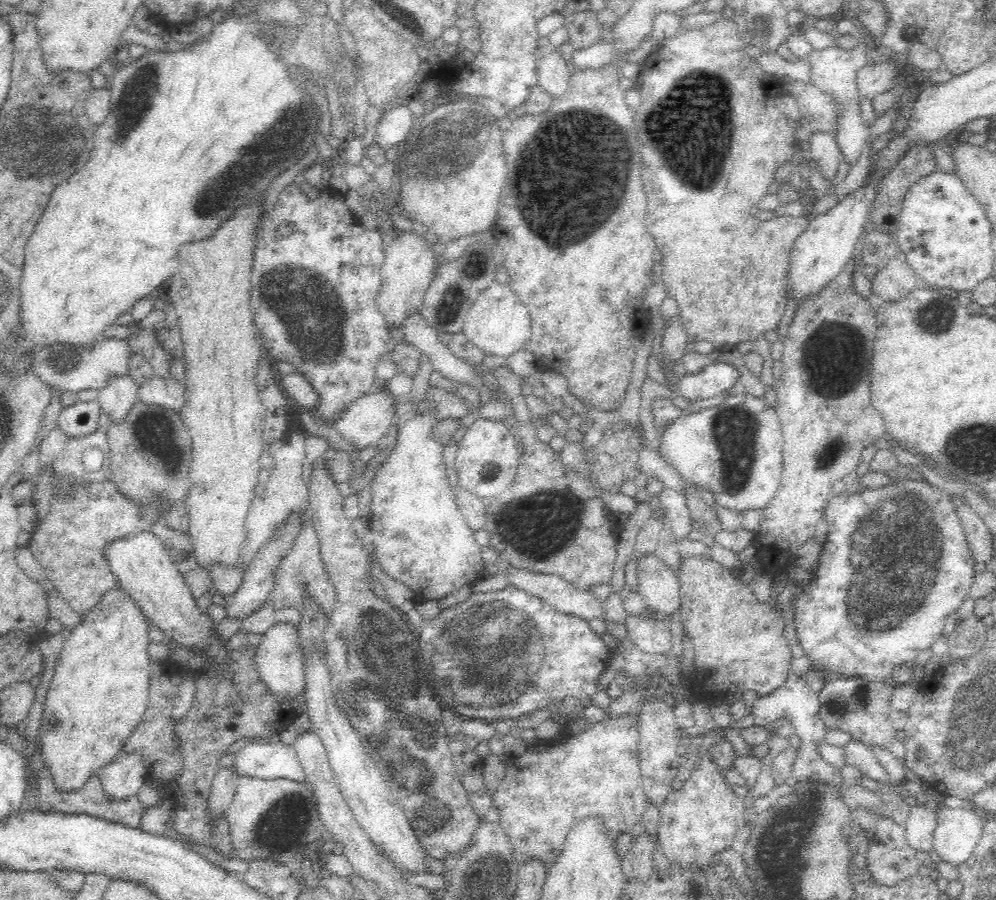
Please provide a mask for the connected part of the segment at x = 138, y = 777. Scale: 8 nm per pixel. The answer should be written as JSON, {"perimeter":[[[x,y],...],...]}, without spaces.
{"perimeter":[[[138,756],[116,760],[98,770],[96,779],[102,785],[103,798],[110,804],[138,793],[145,784],[145,770]]]}

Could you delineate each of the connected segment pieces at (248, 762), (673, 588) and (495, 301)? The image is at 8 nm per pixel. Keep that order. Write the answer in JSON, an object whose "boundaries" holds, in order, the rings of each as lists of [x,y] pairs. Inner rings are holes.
{"boundaries":[[[[248,743],[239,750],[228,767],[234,777],[272,780],[292,778],[306,784],[304,771],[298,765],[293,746],[278,744]]],[[[659,558],[644,560],[637,566],[639,593],[644,596],[652,614],[659,616],[670,615],[682,610],[682,593],[676,570],[661,561]]],[[[508,283],[491,284],[474,305],[468,309],[461,331],[476,348],[486,356],[510,358],[512,354],[526,349],[532,336],[532,318],[526,304],[520,302]]]]}

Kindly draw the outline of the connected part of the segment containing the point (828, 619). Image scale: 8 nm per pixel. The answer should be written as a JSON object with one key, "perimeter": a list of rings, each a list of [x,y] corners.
{"perimeter":[[[900,480],[879,489],[868,489],[866,492],[851,495],[838,489],[825,507],[824,520],[828,524],[828,537],[825,540],[818,566],[814,570],[814,577],[802,592],[795,595],[790,613],[796,626],[797,639],[805,654],[812,660],[812,668],[828,669],[832,673],[846,677],[862,677],[864,680],[890,680],[890,674],[893,674],[897,668],[915,666],[916,656],[920,651],[930,649],[934,642],[944,638],[942,631],[948,616],[958,612],[962,602],[969,597],[977,574],[977,560],[974,559],[974,553],[968,545],[966,531],[964,531],[964,525],[960,521],[959,514],[956,514],[956,509],[952,508],[950,501],[951,495],[926,480]]]}

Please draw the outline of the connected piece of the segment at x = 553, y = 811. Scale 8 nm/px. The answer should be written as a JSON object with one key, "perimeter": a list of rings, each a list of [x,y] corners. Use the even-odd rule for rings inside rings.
{"perimeter":[[[632,714],[631,716],[616,716],[610,719],[604,719],[602,722],[597,722],[595,724],[590,724],[590,727],[583,731],[579,735],[566,735],[563,738],[563,741],[555,746],[550,748],[547,751],[535,752],[526,751],[524,754],[520,756],[510,756],[507,762],[507,776],[505,780],[498,786],[498,790],[493,792],[493,804],[497,806],[500,810],[500,823],[504,829],[506,829],[506,833],[508,833],[508,838],[512,843],[513,850],[515,851],[515,858],[518,862],[525,861],[527,858],[532,856],[540,856],[546,864],[550,864],[558,854],[560,854],[560,850],[564,846],[564,837],[568,834],[570,830],[572,821],[575,818],[580,818],[582,815],[591,813],[600,813],[604,815],[606,818],[606,825],[608,825],[608,829],[610,829],[610,833],[617,838],[617,834],[619,832],[628,832],[636,822],[640,821],[640,818],[644,812],[644,808],[646,803],[649,801],[646,793],[643,788],[643,781],[640,770],[640,757],[638,756],[640,752],[639,748],[639,731],[637,725],[637,714]]]}

